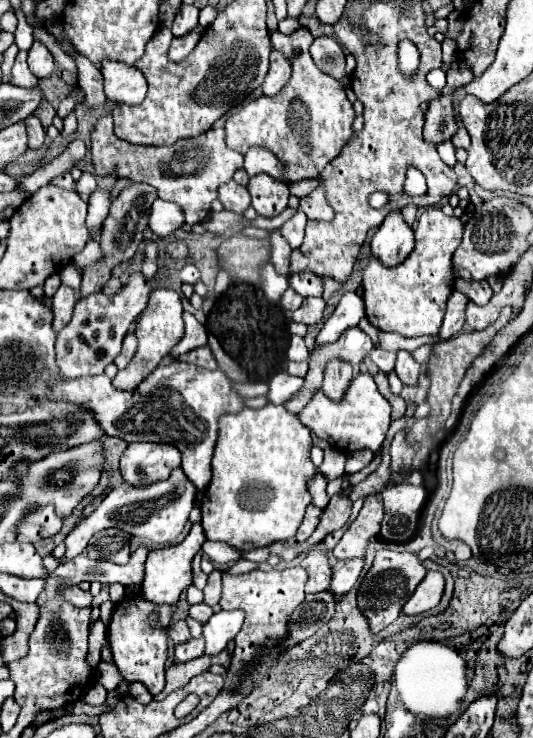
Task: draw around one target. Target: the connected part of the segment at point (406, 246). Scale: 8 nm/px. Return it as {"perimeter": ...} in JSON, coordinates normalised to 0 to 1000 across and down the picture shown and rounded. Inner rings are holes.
{"perimeter":[[[735,287],[698,322],[698,347],[724,363],[739,363],[777,339],[777,314],[762,306],[754,287]]]}

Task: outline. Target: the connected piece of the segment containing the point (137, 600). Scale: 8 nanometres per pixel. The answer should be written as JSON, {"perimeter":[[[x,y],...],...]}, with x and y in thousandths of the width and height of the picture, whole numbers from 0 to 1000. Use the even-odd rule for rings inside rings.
{"perimeter":[[[263,802],[236,805],[214,821],[214,832],[203,846],[203,873],[210,881],[214,900],[236,924],[266,924],[285,943],[304,938],[308,932],[308,897],[315,892],[315,862],[311,851],[319,848],[319,837],[330,829],[330,821],[315,818],[285,818],[270,813]],[[281,832],[296,832],[296,843],[281,846]]]}

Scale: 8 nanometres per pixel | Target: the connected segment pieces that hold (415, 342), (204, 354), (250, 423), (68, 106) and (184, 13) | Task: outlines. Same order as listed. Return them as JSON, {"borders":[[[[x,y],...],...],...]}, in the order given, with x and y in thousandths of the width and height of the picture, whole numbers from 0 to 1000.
{"borders":[[[[713,450],[713,458],[709,458],[709,469],[720,472],[720,474],[780,474],[784,469],[792,466],[818,466],[826,458],[822,455],[792,455],[792,458],[758,458],[750,453],[728,453],[728,450]]],[[[390,469],[371,472],[368,477],[353,477],[353,480],[338,482],[338,488],[341,491],[353,491],[353,493],[368,493],[368,496],[386,499],[386,501],[405,501],[409,499],[405,496],[405,488],[402,488],[402,482],[398,482],[398,477],[394,477]]],[[[499,547],[480,556],[458,553],[454,558],[413,564],[409,599],[398,621],[398,650],[379,675],[379,715],[386,721],[386,729],[424,734],[450,748],[552,729],[559,713],[567,710],[574,688],[585,683],[578,653],[597,640],[597,634],[582,623],[582,607],[582,583],[533,550]]],[[[150,125],[146,130],[124,130],[116,138],[113,138],[113,144],[109,144],[109,149],[105,149],[105,154],[120,163],[135,149],[139,149],[139,141],[146,138],[146,136],[154,136],[158,133],[158,125]]],[[[341,8],[341,14],[334,16],[330,27],[326,27],[326,46],[345,49],[356,41],[364,41],[371,35],[371,11],[368,8]]]]}

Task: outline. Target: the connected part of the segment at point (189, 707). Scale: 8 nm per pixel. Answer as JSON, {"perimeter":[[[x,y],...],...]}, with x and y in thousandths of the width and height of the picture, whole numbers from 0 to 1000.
{"perimeter":[[[349,943],[349,946],[341,949],[341,954],[330,959],[330,970],[334,970],[334,973],[353,970],[353,967],[371,957],[371,951],[375,951],[371,943]]]}

